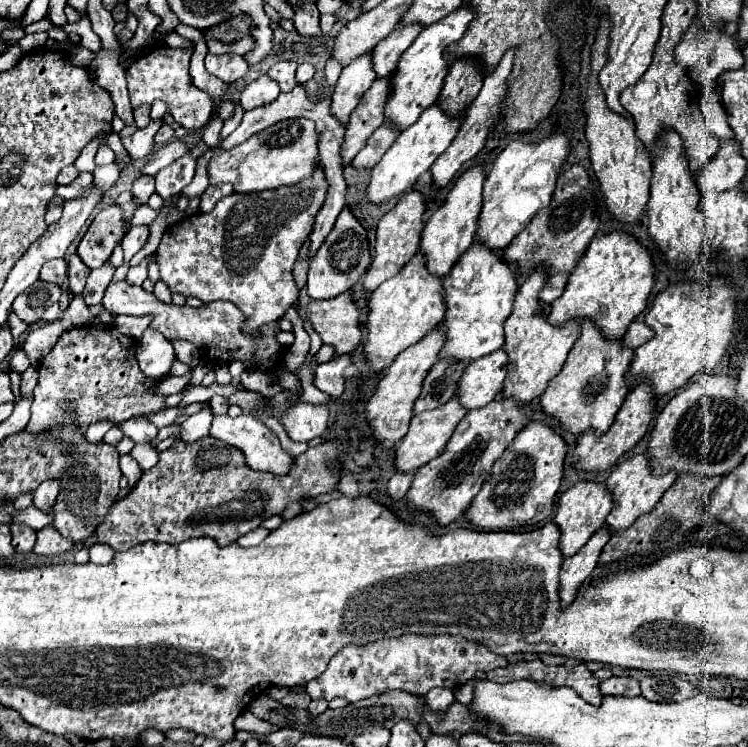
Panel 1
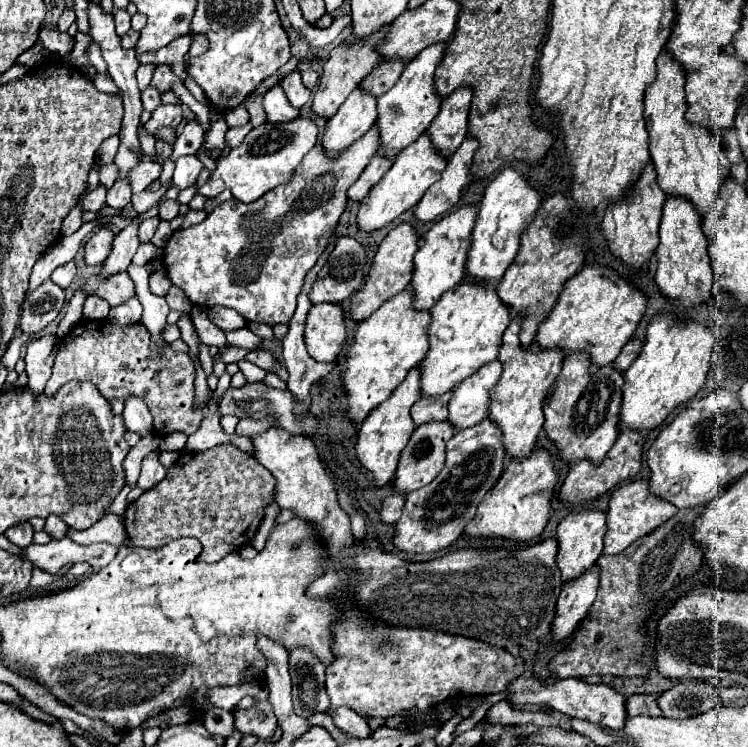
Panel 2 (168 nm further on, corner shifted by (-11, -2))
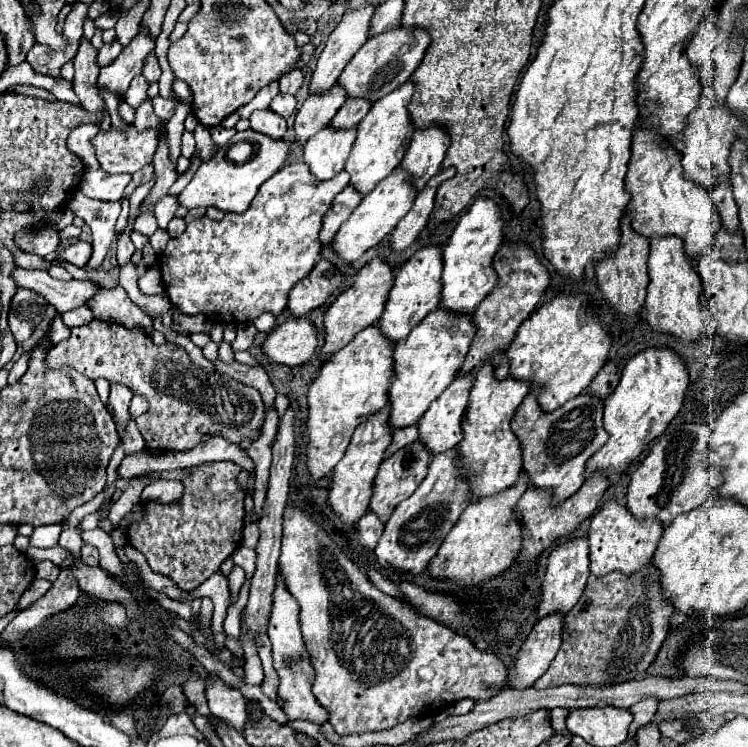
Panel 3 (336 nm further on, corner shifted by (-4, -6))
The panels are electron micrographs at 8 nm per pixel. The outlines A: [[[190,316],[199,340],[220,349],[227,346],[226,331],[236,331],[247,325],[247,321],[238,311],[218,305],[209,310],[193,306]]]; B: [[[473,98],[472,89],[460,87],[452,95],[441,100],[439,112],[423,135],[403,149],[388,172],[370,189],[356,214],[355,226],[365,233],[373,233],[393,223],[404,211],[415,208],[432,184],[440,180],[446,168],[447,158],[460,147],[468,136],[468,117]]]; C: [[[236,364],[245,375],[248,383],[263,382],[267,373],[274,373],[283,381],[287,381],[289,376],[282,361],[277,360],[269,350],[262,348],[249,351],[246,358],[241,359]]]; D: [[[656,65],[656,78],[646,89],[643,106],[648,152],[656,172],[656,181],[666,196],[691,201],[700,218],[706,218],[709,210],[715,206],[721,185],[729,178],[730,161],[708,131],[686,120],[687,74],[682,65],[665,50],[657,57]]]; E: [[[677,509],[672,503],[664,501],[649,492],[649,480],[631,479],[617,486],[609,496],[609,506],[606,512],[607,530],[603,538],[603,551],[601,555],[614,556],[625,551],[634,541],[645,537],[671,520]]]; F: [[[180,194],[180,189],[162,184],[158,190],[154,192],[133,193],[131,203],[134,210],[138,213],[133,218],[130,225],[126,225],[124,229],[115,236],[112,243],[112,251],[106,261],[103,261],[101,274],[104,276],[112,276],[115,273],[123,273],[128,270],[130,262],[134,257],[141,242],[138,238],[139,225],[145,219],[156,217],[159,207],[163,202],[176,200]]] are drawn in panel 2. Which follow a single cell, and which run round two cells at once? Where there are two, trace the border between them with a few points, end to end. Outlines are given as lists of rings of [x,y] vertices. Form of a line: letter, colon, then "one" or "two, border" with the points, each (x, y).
A: two, border (207, 310), (207, 316), (225, 331)
B: two, border (425, 132), (433, 148), (446, 158)
C: two, border (245, 359), (256, 364), (267, 372)
D: one
E: one
F: two, border (168, 187), (152, 206), (137, 214)

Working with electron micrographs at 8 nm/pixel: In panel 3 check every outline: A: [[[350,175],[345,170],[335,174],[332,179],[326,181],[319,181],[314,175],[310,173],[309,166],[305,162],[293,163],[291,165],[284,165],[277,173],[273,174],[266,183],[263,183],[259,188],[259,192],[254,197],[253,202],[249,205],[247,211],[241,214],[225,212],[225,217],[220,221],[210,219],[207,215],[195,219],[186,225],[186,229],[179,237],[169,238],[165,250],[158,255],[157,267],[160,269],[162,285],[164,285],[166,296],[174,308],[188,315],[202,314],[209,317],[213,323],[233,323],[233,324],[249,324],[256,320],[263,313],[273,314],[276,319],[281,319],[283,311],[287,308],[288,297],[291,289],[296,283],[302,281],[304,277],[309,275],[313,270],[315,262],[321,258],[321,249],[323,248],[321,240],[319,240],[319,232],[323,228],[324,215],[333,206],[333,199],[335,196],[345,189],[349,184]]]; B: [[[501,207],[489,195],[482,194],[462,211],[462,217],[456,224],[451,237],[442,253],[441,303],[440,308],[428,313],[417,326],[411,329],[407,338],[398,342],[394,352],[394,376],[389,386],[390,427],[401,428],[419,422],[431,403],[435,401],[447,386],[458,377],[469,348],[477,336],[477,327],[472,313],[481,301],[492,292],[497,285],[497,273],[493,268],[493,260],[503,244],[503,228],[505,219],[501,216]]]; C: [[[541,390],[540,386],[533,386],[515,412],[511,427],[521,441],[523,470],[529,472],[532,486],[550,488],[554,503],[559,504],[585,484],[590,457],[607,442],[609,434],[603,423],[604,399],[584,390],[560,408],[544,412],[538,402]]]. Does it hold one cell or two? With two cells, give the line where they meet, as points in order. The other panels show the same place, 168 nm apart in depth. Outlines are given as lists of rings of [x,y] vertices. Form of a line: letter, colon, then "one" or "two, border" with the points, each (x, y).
A: one
B: two, border (440, 308), (444, 307), (454, 313), (471, 314)
C: one

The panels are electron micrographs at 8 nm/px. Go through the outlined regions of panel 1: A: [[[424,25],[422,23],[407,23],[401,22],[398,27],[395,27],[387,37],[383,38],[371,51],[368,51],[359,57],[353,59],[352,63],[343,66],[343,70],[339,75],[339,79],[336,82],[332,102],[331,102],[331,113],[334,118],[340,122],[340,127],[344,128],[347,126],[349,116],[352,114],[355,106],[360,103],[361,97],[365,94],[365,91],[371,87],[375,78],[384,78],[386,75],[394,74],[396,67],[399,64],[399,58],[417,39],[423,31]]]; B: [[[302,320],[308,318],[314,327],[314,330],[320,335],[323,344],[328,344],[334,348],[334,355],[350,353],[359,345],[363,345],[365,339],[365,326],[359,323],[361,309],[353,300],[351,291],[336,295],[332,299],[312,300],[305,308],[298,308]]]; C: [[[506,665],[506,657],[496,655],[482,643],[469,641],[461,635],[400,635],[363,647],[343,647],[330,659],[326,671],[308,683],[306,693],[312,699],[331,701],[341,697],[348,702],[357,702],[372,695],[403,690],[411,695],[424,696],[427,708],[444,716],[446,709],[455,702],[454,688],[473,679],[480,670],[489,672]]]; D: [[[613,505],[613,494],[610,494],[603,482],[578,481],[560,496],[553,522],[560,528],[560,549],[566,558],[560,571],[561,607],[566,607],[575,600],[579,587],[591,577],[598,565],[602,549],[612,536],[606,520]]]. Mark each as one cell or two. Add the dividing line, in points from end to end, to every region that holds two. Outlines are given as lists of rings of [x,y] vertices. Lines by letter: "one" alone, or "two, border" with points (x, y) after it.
A: two, border (372, 50), (372, 64), (377, 77)
B: one
C: two, border (453, 688), (433, 686), (423, 695)
D: two, border (605, 524), (575, 552), (565, 557)

